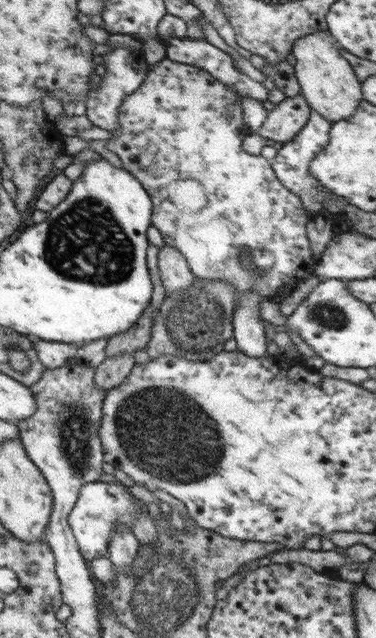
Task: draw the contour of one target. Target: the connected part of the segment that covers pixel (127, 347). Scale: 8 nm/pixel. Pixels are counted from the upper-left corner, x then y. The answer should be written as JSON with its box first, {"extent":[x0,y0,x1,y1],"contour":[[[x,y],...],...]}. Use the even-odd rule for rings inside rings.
{"extent":[106,306,153,357],"contour":[[[149,306],[143,314],[143,317],[132,329],[128,329],[128,331],[124,331],[120,335],[110,337],[106,348],[106,357],[114,357],[118,353],[130,353],[130,355],[134,356],[134,353],[138,349],[146,350],[153,325],[151,316],[151,306]]]}

